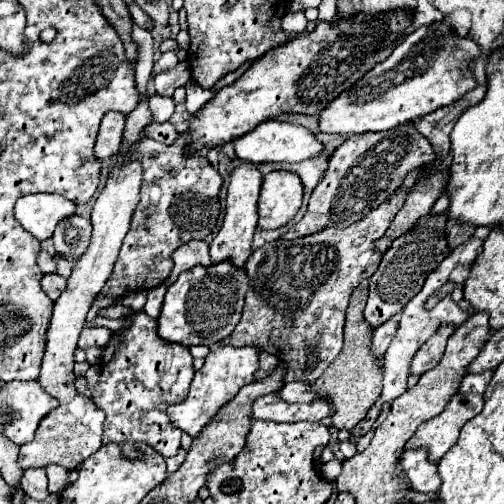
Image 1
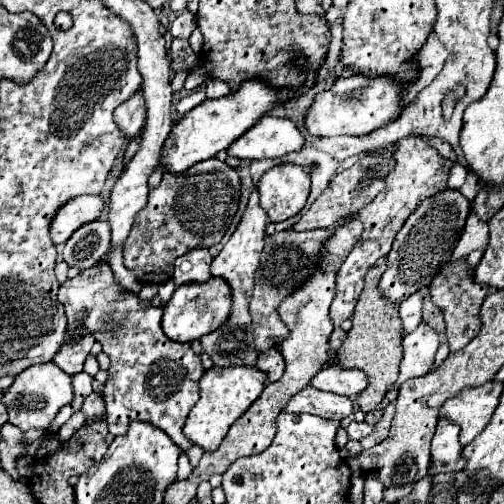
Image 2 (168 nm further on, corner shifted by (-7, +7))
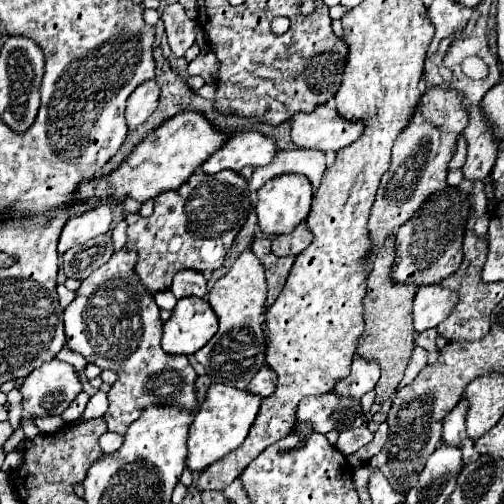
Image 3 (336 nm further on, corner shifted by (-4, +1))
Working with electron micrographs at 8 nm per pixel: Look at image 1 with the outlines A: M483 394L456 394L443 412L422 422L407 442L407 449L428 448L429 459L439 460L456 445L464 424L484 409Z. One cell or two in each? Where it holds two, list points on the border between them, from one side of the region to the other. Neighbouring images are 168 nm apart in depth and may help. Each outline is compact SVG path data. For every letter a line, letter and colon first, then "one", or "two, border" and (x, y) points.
A: one

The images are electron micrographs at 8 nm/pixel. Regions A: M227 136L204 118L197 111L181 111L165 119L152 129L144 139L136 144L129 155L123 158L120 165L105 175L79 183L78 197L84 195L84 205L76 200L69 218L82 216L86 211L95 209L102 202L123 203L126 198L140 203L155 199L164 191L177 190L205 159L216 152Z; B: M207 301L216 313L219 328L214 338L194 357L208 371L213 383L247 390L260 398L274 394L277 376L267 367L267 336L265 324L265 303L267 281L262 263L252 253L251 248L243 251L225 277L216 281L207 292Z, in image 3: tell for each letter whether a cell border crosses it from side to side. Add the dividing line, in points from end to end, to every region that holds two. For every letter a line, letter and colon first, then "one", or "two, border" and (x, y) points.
A: one
B: two, border (266, 366), (264, 365), (255, 374), (249, 382), (247, 389)

